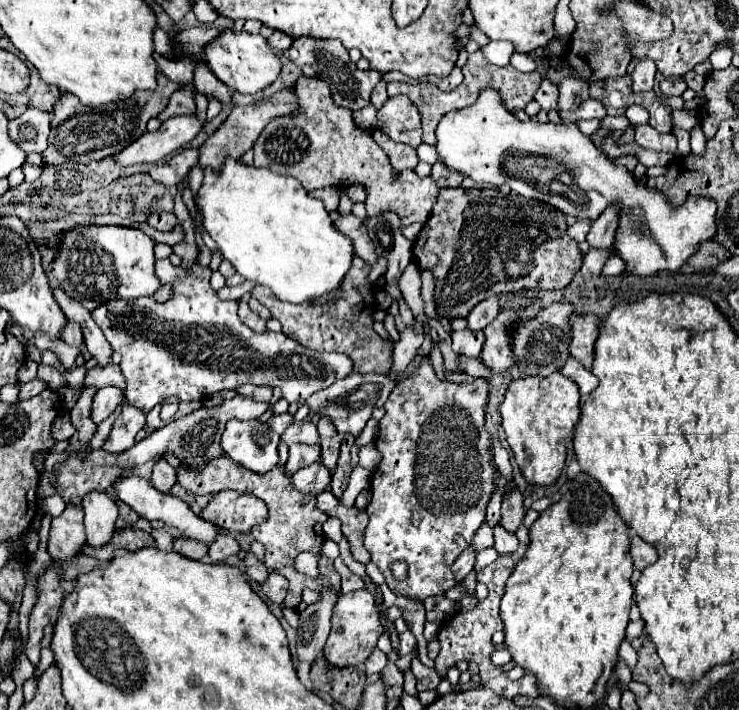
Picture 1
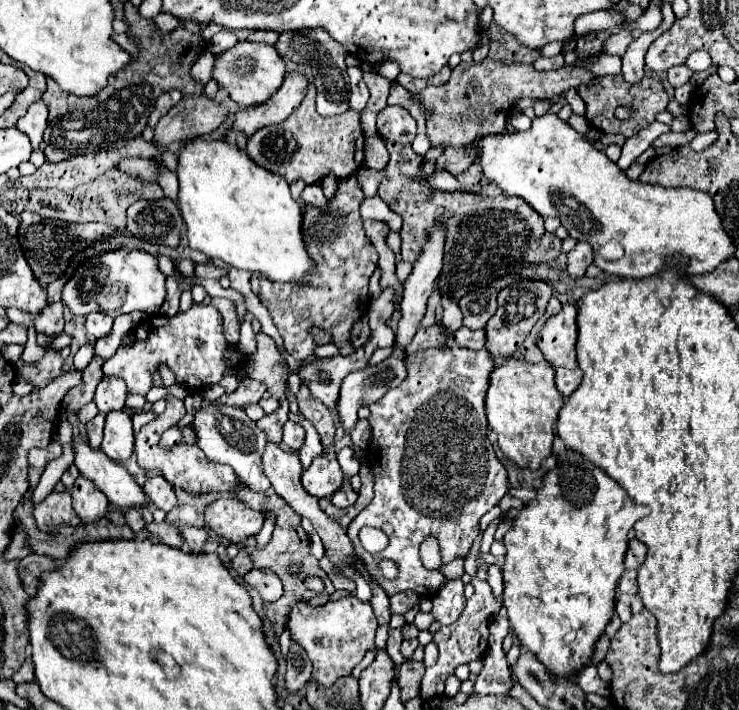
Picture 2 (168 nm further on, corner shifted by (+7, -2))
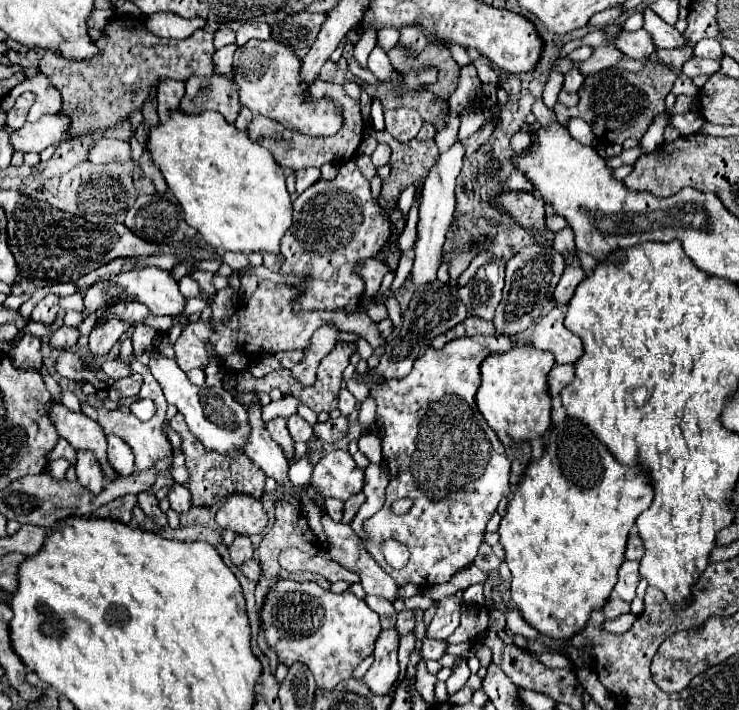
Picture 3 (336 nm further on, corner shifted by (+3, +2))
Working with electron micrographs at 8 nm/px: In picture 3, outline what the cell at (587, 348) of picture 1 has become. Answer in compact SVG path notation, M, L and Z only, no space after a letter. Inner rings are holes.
M565 304L555 306L547 316L543 316L533 334L531 334L531 344L537 350L547 350L555 356L557 364L573 364L583 356L583 344L581 340L571 334L563 320L565 320Z

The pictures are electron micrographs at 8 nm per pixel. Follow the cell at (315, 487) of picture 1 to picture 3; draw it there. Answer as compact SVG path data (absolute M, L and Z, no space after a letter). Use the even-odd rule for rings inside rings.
M333 450L315 464L311 486L317 486L315 490L325 498L347 500L349 496L361 492L363 470L357 468L347 450Z

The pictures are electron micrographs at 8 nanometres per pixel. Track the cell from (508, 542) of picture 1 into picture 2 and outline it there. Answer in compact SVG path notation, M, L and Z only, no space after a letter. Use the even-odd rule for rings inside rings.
M491 564L489 566L489 578L487 578L491 590L493 590L493 596L497 600L501 600L501 594L503 594L503 578L501 578L501 568L497 564Z

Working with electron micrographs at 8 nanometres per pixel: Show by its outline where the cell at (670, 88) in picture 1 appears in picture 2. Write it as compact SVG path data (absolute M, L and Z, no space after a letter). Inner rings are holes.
M673 66L673 68L667 70L667 78L669 78L671 86L675 86L675 88L681 86L681 84L685 84L685 82L689 82L691 74L693 72L687 66Z

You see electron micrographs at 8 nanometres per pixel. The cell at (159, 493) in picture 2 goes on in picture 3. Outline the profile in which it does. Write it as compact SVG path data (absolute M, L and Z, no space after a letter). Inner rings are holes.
M173 484L169 488L169 494L167 494L169 502L171 502L171 508L181 514L181 512L187 512L193 504L191 504L191 494L187 488L183 488L181 484Z

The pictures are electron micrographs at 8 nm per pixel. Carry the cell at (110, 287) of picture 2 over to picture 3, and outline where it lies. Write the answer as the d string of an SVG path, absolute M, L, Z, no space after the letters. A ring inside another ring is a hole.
M145 266L145 268L133 268L127 272L119 272L113 274L109 278L101 278L95 284L91 284L85 292L83 292L83 318L87 318L89 314L119 304L121 300L125 300L127 296L135 296L137 302L145 304L151 314L155 316L165 316L165 314L181 314L185 308L185 298L179 292L179 286L173 278L173 274L169 270L161 270L157 266Z

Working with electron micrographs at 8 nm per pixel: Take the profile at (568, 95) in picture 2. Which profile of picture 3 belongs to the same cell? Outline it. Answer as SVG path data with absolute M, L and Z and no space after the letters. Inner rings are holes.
M571 70L571 72L567 72L565 74L565 80L563 80L563 92L571 92L571 94L577 94L579 92L579 88L581 88L581 84L583 84L583 76L581 76L581 72L579 70Z

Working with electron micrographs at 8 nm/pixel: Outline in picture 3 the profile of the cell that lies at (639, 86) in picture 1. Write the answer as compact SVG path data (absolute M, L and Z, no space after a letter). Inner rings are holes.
M637 30L637 32L619 32L617 48L633 60L645 60L655 50L655 44L653 44L653 38L649 36L649 32Z

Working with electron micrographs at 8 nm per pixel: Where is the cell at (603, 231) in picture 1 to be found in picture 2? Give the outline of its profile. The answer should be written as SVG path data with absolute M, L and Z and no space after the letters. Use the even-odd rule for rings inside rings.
M577 242L577 246L567 252L567 272L571 278L581 278L587 270L587 266L593 262L593 250L585 246L583 242Z

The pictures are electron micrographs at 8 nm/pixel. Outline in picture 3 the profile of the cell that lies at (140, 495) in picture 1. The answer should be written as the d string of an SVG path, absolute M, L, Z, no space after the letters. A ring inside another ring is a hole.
M53 402L53 406L51 406L51 420L53 420L59 436L65 438L75 450L93 452L95 460L101 464L101 470L109 480L119 476L117 472L113 472L113 468L107 462L107 456L105 456L107 438L95 420L91 420L83 412L71 412L69 408L65 408L59 402Z

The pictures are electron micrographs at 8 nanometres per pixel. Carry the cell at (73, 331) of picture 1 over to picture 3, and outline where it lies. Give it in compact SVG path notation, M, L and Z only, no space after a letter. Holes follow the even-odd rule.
M47 294L35 308L31 314L33 322L43 322L43 324L53 324L57 320L59 314L59 296L55 294Z

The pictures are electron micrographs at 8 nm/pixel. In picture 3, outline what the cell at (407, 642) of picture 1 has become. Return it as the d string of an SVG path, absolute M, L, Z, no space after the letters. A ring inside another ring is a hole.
M425 636L425 638L423 638L423 648L421 648L421 654L423 654L423 658L425 658L425 660L429 660L429 658L437 660L437 658L441 658L441 654L445 652L445 646L447 646L447 642L429 640L429 638Z

